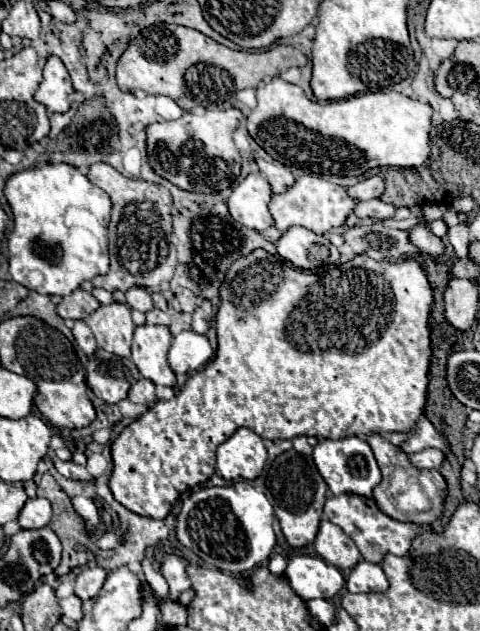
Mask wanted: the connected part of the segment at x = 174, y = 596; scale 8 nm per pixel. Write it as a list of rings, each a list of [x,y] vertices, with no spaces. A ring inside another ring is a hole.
[[[162,553],[162,561],[160,561],[160,573],[166,577],[169,591],[166,595],[166,601],[176,603],[180,593],[184,589],[190,589],[190,579],[186,575],[186,565],[190,561],[180,555],[180,553]]]

